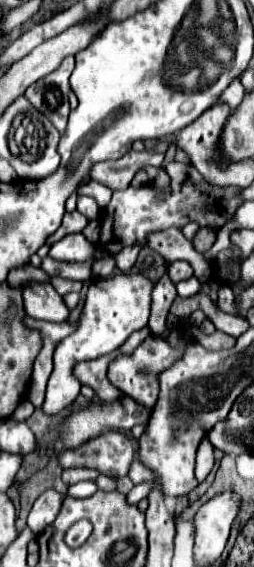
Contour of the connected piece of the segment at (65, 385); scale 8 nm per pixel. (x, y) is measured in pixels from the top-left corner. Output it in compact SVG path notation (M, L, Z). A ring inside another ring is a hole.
M120 272L120 274L108 276L108 278L92 280L80 320L78 320L78 328L58 344L58 348L53 354L54 368L50 380L48 380L46 400L42 406L42 410L46 414L56 414L56 412L64 410L80 394L80 382L72 374L72 368L78 362L94 360L102 354L118 350L132 332L136 332L148 324L152 290L154 290L154 282L148 276L134 274L134 272L128 272L128 274Z

